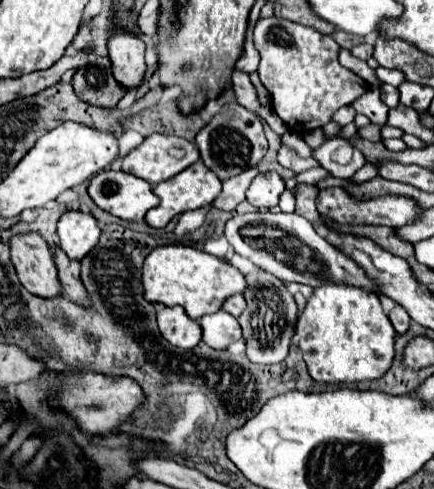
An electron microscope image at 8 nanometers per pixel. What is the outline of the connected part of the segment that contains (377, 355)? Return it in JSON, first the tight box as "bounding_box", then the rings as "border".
{"bounding_box":[296,283,394,383],"border":[[[322,283],[314,287],[312,297],[308,299],[304,311],[296,323],[300,331],[300,349],[304,353],[304,361],[308,365],[308,373],[312,379],[322,383],[352,383],[364,379],[378,379],[382,377],[394,357],[394,327],[380,305],[380,297],[374,291],[360,289],[348,283]]]}

